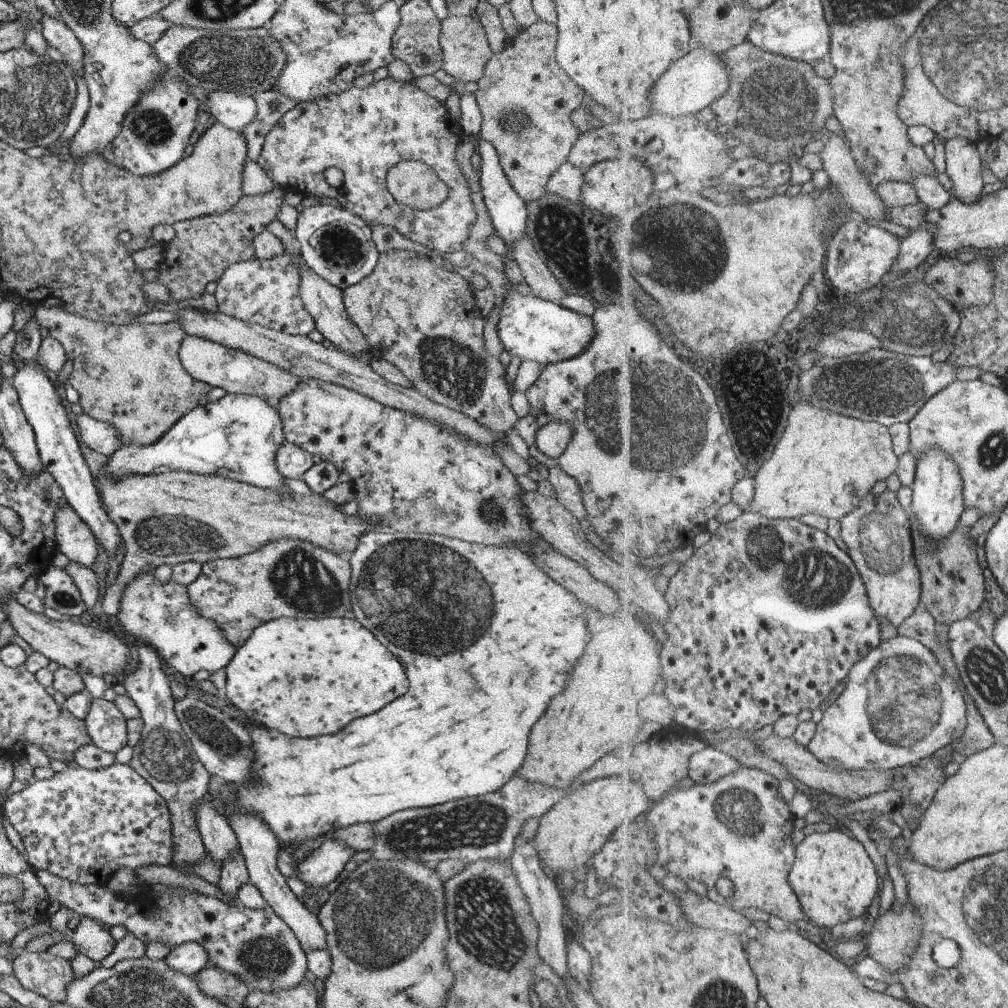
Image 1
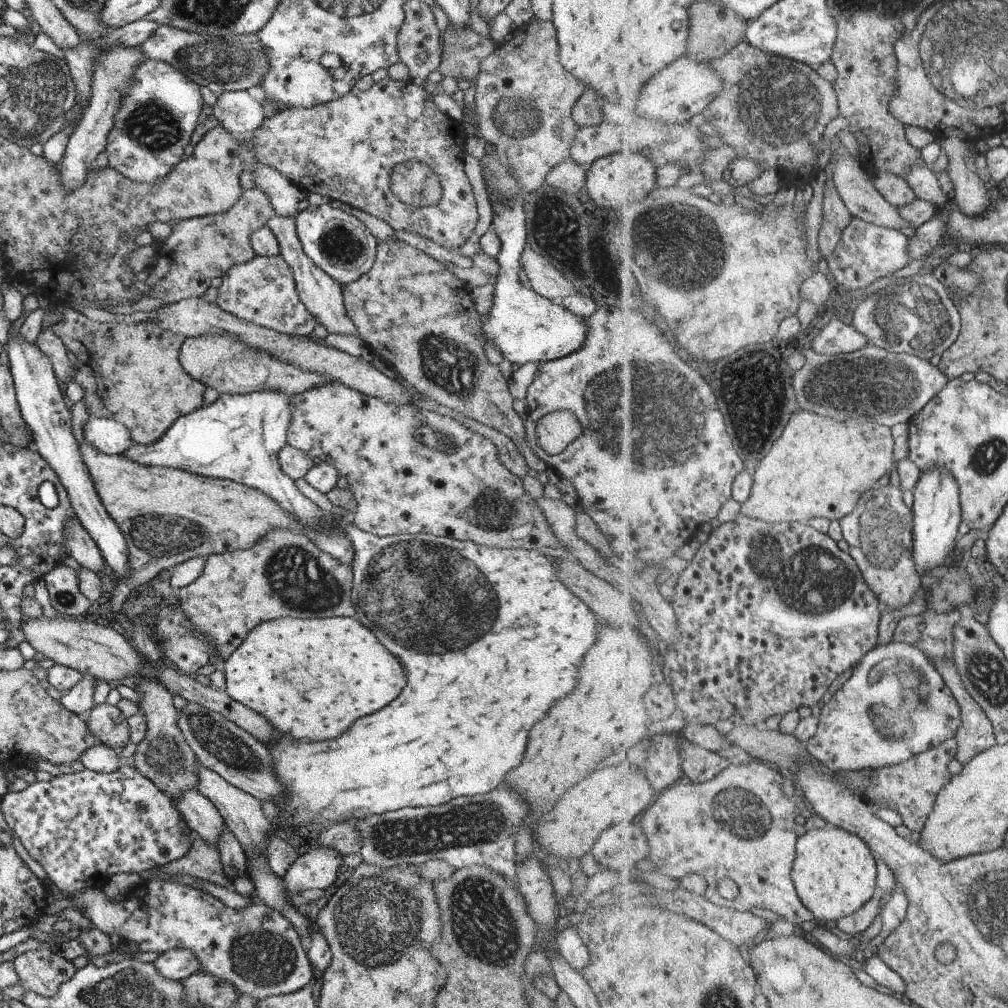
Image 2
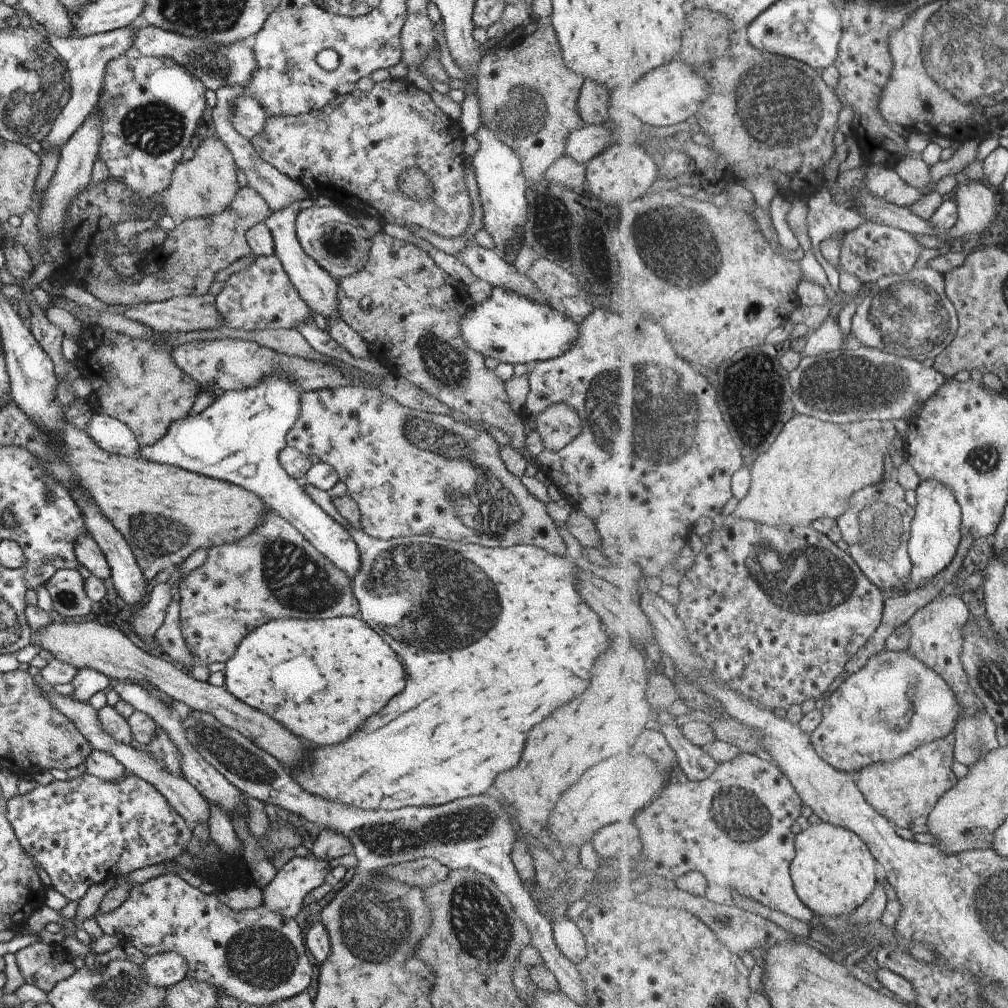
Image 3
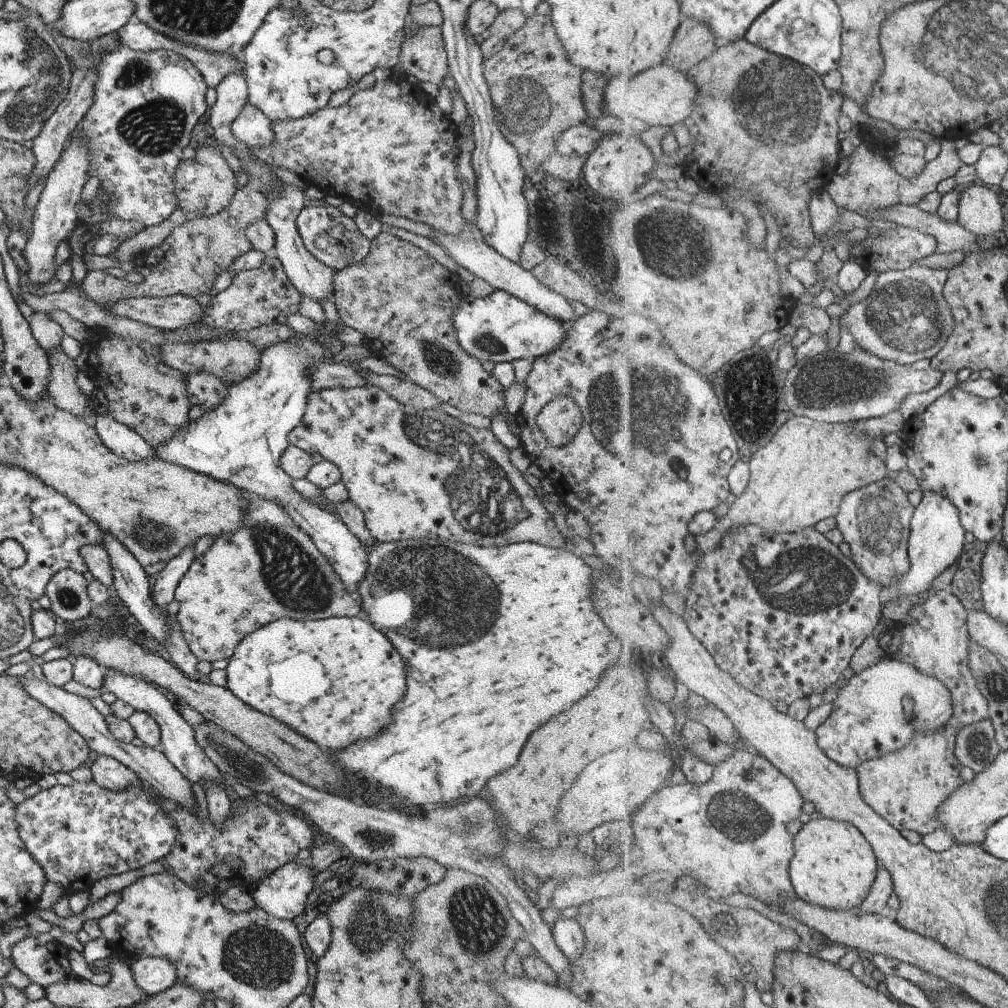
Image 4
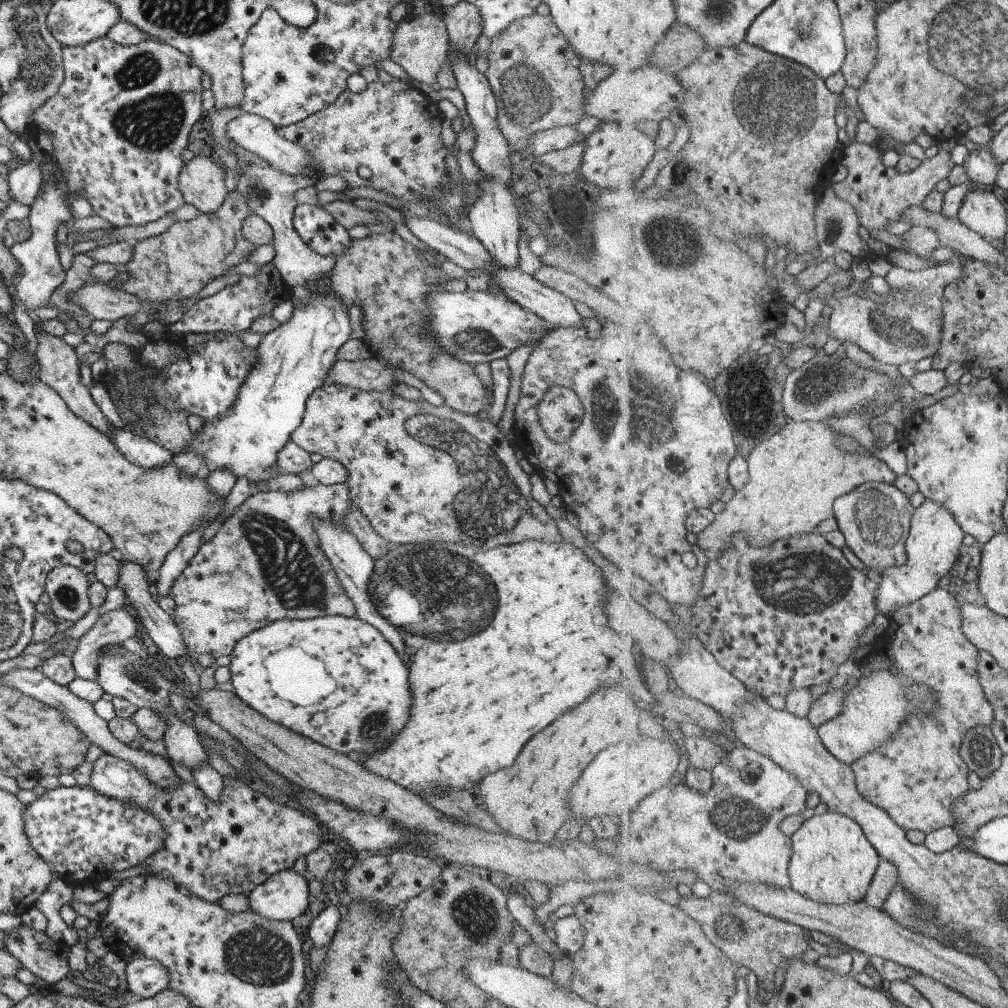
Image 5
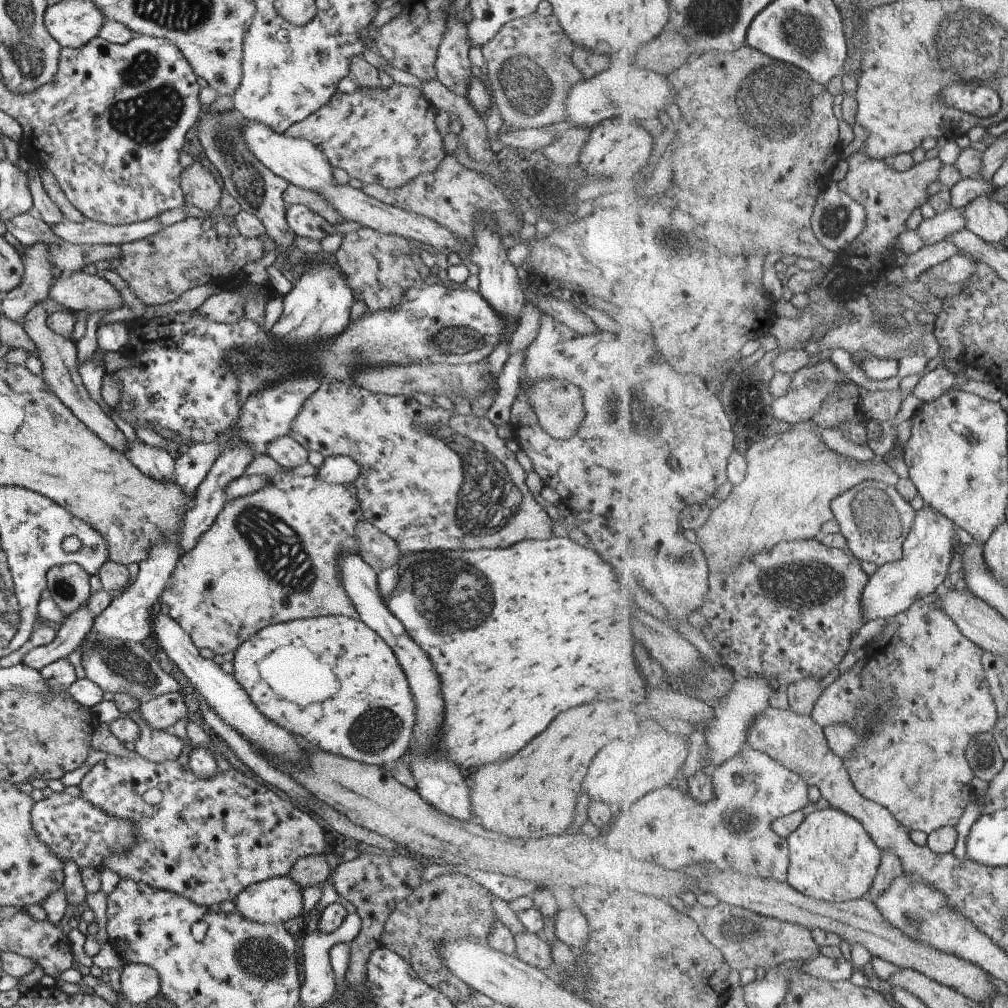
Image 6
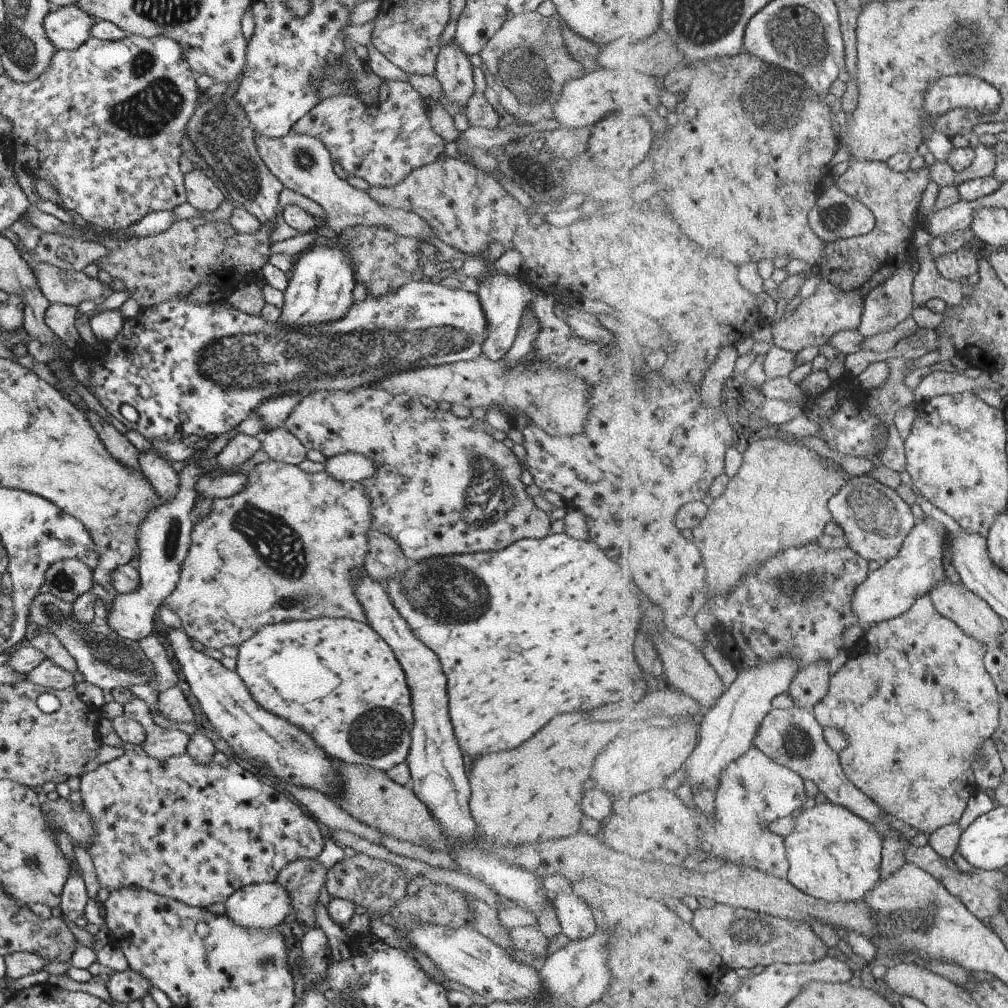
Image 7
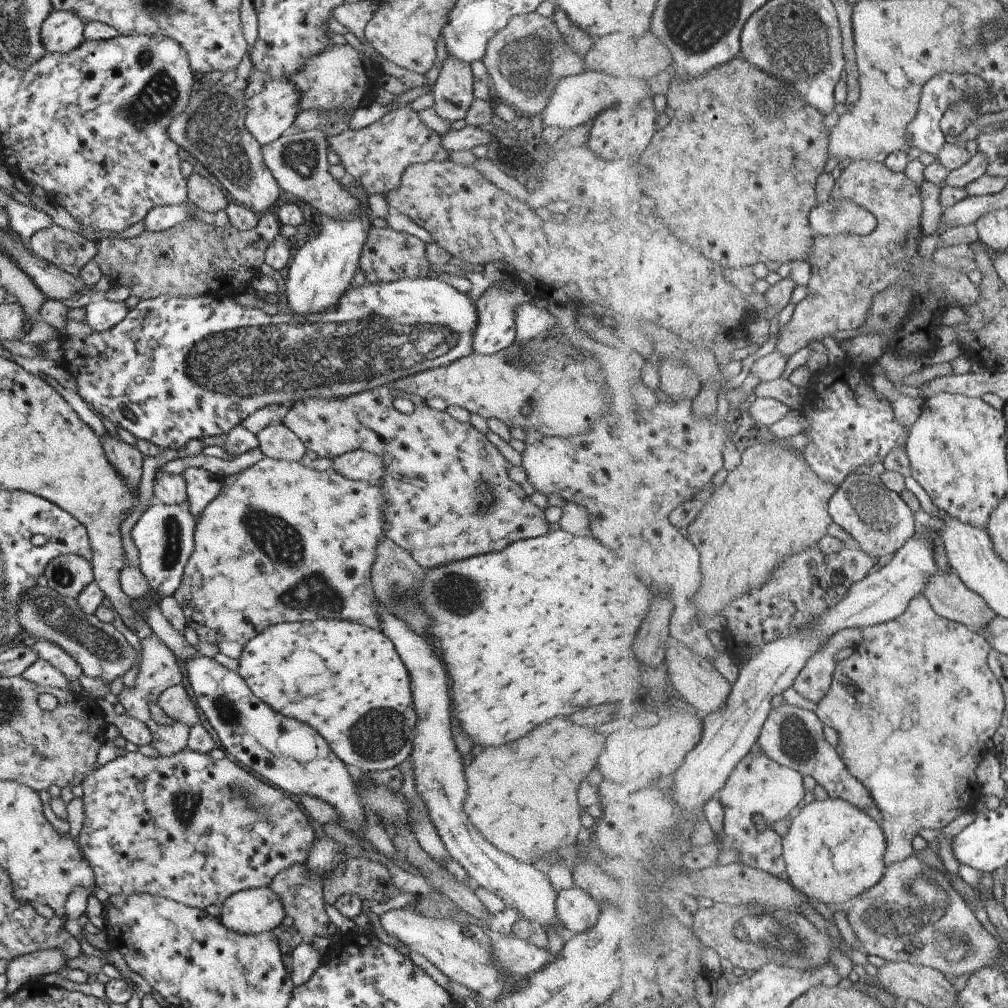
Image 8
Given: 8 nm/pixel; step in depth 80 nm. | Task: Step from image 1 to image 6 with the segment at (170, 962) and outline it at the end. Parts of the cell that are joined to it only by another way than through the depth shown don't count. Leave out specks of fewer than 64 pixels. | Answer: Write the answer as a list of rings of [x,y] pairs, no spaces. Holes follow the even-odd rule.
[[[130,963],[120,972],[119,986],[129,1004],[141,1006],[160,992],[160,976],[150,966]]]

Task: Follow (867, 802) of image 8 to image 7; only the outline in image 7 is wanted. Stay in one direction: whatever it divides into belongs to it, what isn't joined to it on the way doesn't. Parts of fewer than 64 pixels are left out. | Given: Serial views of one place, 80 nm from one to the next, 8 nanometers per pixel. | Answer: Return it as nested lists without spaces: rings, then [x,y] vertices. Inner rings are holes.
[[[797,707],[772,709],[760,726],[754,746],[765,752],[767,756],[773,757],[773,760],[778,763],[800,773],[805,779],[812,780],[827,798],[827,802],[851,809],[872,824],[885,840],[885,837],[894,830],[885,822],[884,810],[846,775],[840,761],[840,753],[828,743],[824,735],[824,727],[813,711],[809,712]]]

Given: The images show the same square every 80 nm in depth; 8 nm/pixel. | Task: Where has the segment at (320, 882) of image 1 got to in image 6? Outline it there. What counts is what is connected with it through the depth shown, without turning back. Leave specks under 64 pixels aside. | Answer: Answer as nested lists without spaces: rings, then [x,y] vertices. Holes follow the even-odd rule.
[[[276,876],[246,886],[234,900],[235,913],[253,923],[277,924],[297,916],[303,908],[300,886],[289,876]]]

